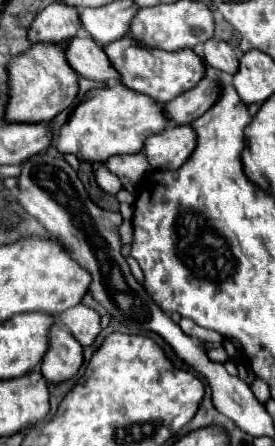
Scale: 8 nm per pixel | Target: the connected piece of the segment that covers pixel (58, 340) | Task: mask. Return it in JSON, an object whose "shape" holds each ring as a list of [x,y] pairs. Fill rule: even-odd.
{"shape":[[[57,324],[51,332],[51,344],[43,358],[41,372],[47,382],[59,384],[77,374],[83,364],[83,348],[63,324]]]}

